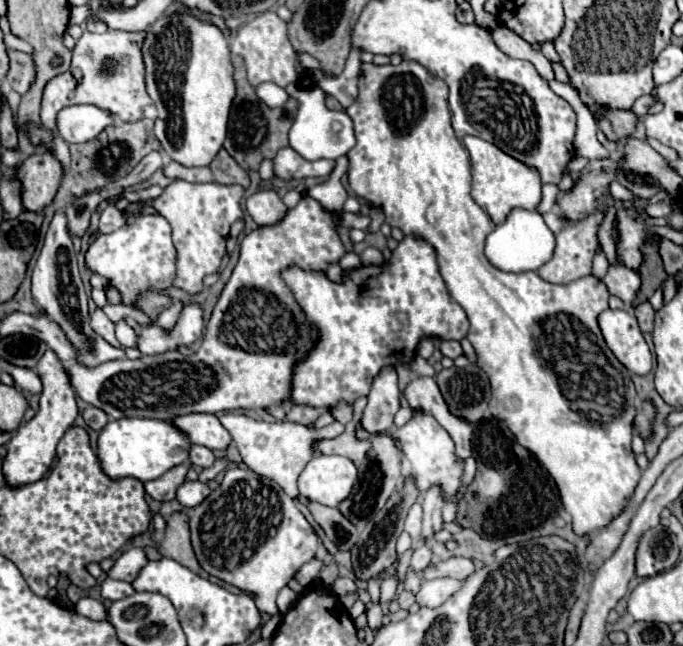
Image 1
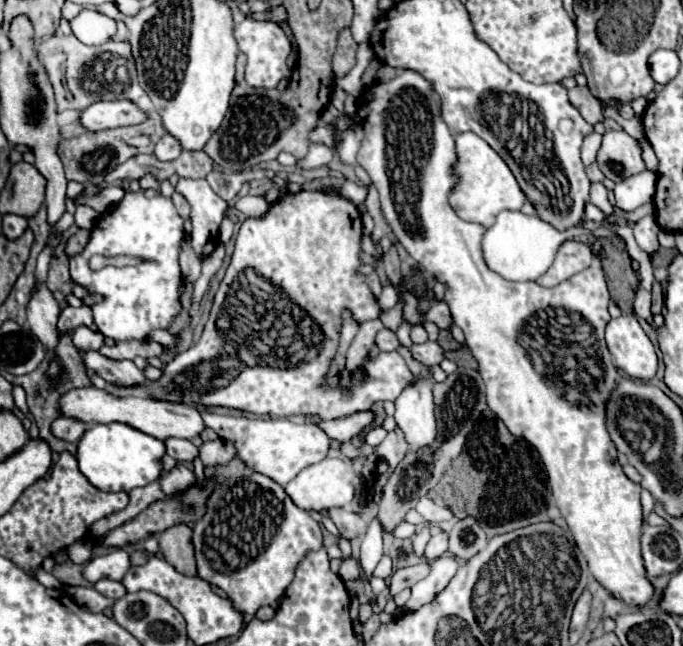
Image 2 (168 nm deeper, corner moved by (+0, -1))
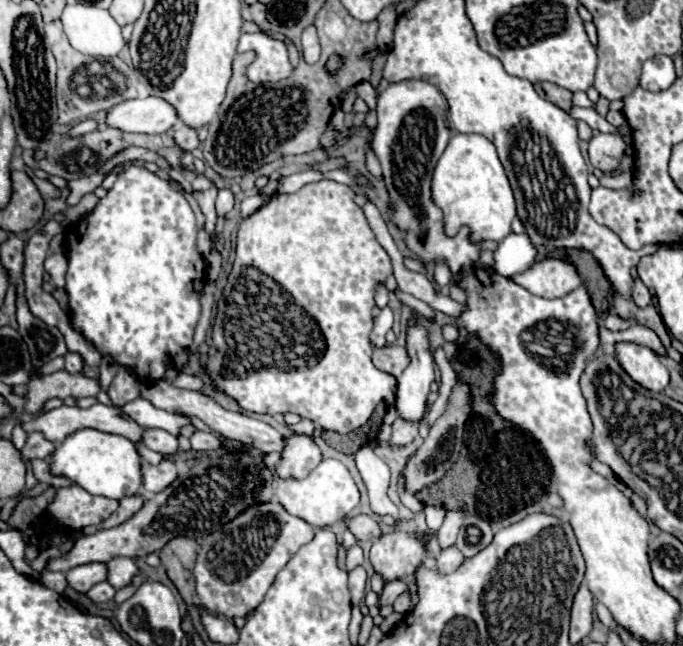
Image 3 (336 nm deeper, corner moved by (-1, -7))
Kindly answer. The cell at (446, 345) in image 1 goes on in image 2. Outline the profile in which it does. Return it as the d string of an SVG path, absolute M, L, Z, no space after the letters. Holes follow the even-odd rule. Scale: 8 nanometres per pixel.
M427 341L423 345L413 345L411 347L411 353L415 359L419 359L421 363L433 367L437 363L441 363L445 359L445 351L439 343L433 343L433 341Z

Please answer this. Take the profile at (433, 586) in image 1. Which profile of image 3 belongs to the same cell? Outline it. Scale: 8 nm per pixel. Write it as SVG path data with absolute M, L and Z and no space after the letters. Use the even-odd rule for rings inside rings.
M450 545L450 547L442 549L440 557L436 559L436 569L440 569L440 573L452 573L462 565L464 559L466 557L460 553L460 549L456 545Z

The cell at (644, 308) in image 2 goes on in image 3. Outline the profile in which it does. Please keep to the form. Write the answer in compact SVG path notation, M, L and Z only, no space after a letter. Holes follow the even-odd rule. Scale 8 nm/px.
M636 277L636 281L634 281L634 293L632 293L632 299L634 299L634 303L638 305L638 307L646 307L648 303L650 303L650 293L648 293L648 287Z

